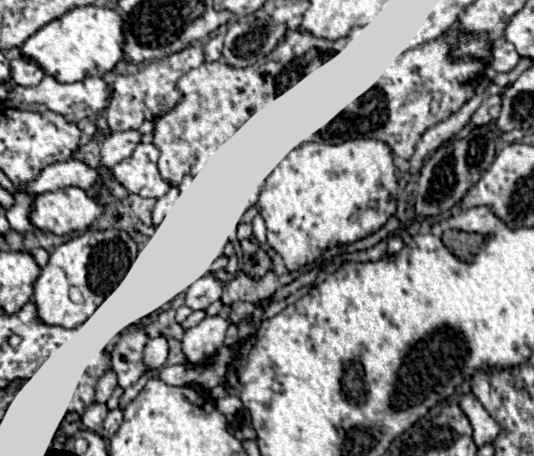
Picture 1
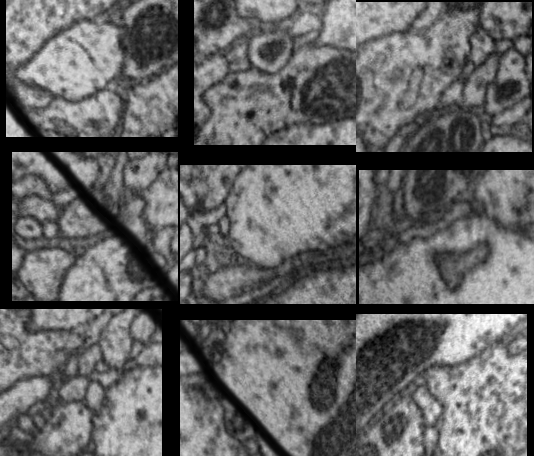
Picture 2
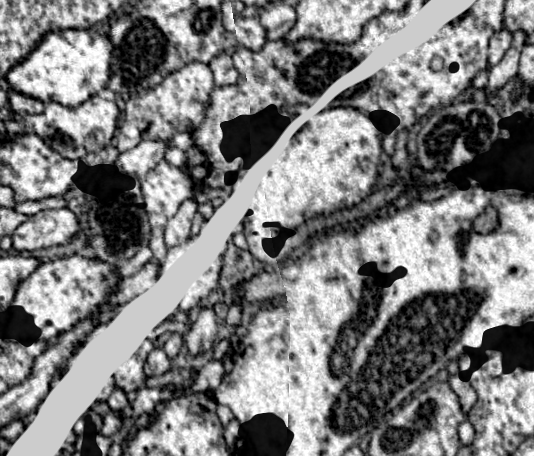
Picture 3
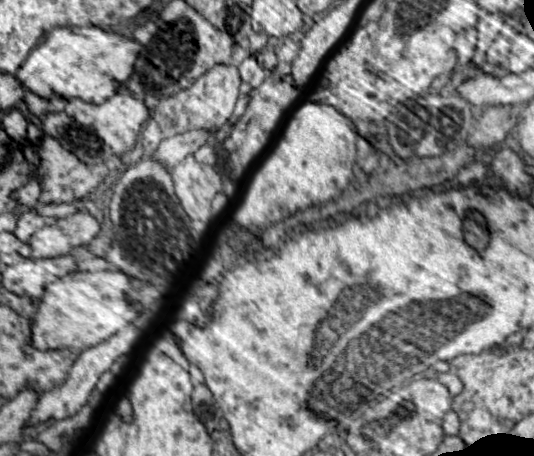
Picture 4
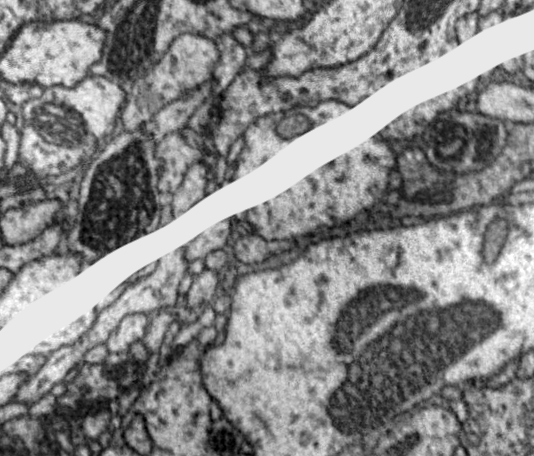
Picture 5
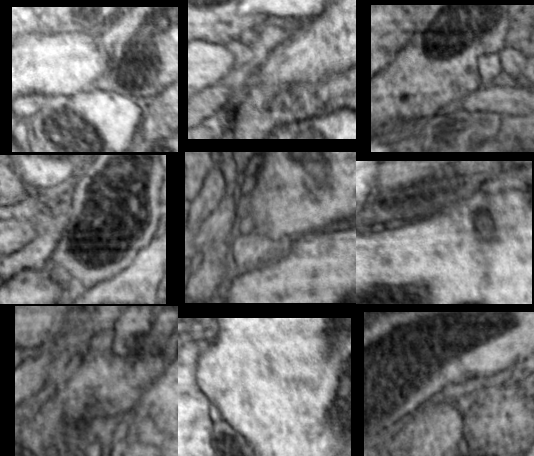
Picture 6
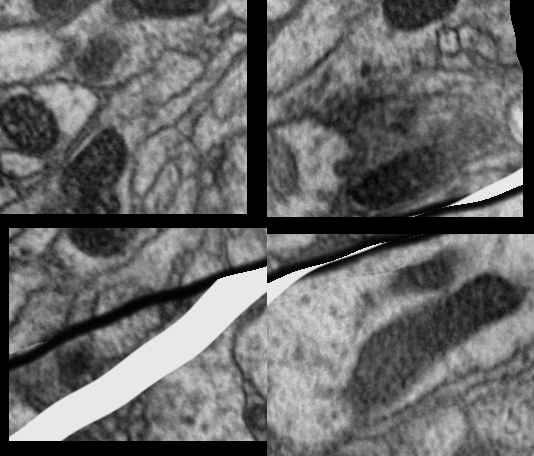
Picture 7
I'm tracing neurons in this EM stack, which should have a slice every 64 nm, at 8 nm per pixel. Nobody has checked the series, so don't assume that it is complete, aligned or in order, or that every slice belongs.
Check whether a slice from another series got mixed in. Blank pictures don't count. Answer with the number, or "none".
none

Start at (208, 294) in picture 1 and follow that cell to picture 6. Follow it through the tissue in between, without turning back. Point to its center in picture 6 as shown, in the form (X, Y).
(218, 225)

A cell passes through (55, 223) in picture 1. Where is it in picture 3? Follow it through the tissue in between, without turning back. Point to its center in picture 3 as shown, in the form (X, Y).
(48, 229)

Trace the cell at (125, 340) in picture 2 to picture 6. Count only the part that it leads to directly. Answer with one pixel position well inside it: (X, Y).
(137, 321)

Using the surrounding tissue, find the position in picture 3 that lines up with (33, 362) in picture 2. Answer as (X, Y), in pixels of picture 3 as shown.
(22, 370)

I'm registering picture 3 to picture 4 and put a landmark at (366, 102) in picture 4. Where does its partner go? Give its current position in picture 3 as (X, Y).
(396, 105)

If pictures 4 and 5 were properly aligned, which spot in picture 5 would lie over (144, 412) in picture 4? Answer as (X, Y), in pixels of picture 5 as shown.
(163, 441)

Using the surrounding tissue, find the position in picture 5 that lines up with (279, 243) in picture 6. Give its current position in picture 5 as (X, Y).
(284, 245)

